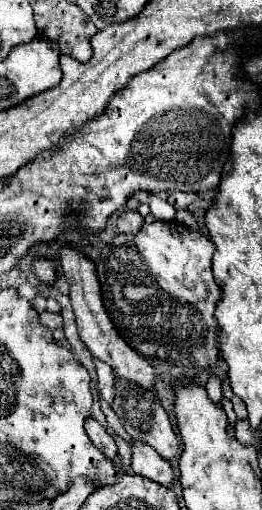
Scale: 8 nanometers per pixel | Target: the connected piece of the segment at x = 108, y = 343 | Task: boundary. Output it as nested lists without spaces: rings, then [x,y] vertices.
[[[62,247],[60,251],[60,263],[62,263],[62,271],[64,271],[64,277],[70,285],[70,301],[72,301],[72,309],[74,309],[74,315],[76,315],[76,327],[78,327],[78,335],[80,339],[84,341],[84,345],[88,347],[88,351],[108,363],[114,373],[118,377],[124,377],[128,381],[134,381],[146,389],[152,389],[154,387],[154,369],[152,365],[140,357],[116,331],[114,323],[110,321],[106,309],[104,309],[104,303],[102,303],[102,293],[100,293],[100,285],[98,285],[98,279],[96,279],[96,273],[94,273],[94,265],[90,259],[86,259],[82,253],[78,253],[76,249],[70,249],[70,247]]]

